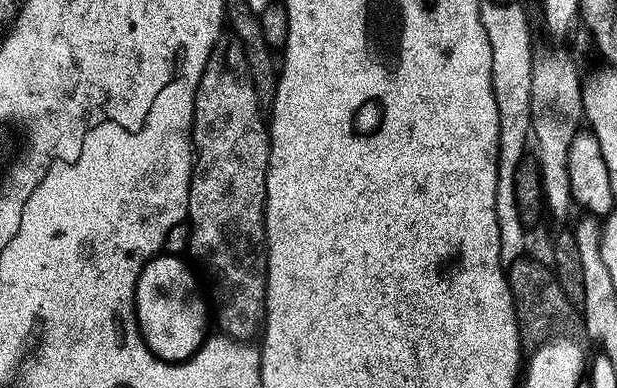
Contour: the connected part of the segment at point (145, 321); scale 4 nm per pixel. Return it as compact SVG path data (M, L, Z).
M158 255L145 264L137 280L131 307L137 313L137 325L146 347L159 360L176 363L189 360L204 343L207 301L198 274L192 268L189 270L179 258L165 256Z

